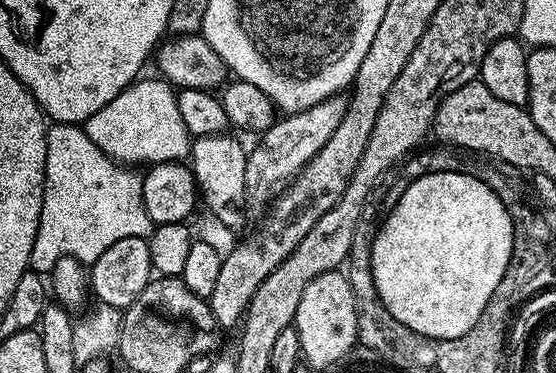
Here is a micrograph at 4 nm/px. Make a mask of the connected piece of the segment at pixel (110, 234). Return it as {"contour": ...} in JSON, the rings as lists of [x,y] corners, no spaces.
{"contour":[[[55,122],[46,131],[46,179],[40,224],[36,232],[36,244],[32,244],[30,269],[35,274],[49,275],[61,258],[74,258],[83,264],[93,264],[116,244],[116,240],[128,240],[128,236],[148,239],[155,229],[154,221],[144,212],[142,174],[137,169],[115,162],[92,140],[88,140],[81,125]]]}

